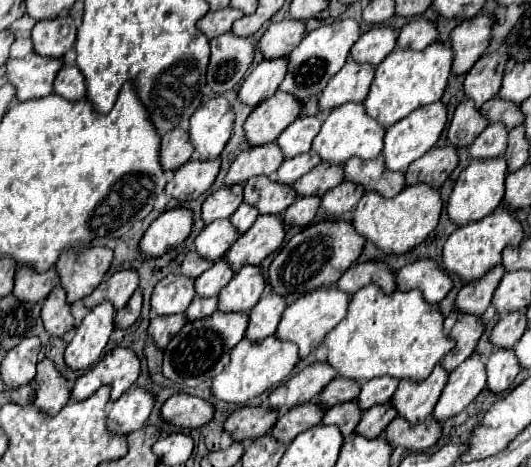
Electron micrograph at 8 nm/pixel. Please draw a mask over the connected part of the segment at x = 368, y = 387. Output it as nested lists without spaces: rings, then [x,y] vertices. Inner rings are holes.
[[[371,379],[361,385],[361,393],[357,397],[359,409],[371,409],[373,405],[383,405],[391,399],[397,387],[397,379]]]

